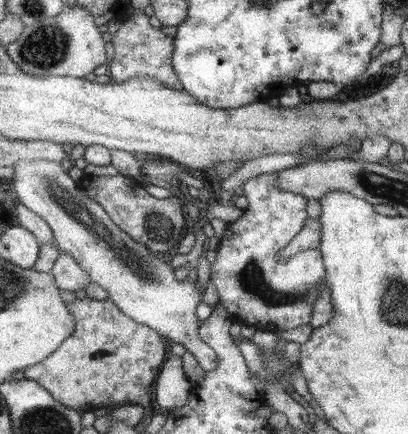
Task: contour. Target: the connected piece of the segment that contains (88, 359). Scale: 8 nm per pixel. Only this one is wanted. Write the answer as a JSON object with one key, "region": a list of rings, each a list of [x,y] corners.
{"region":[[[75,298],[67,306],[77,321],[75,333],[43,363],[25,369],[24,378],[37,381],[57,401],[77,411],[93,412],[103,407],[115,411],[131,403],[151,407],[153,388],[165,359],[169,358],[163,336],[148,325],[134,321],[111,300]]]}

